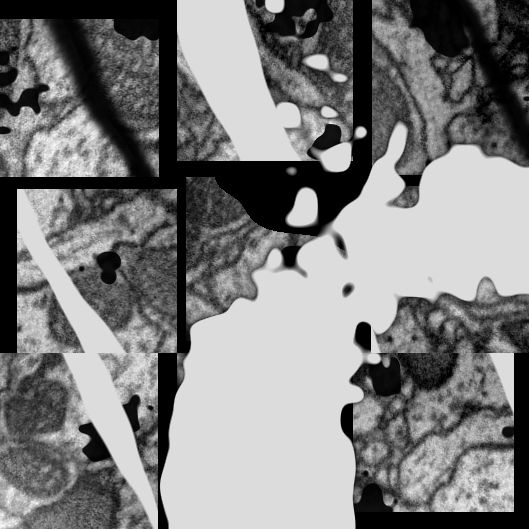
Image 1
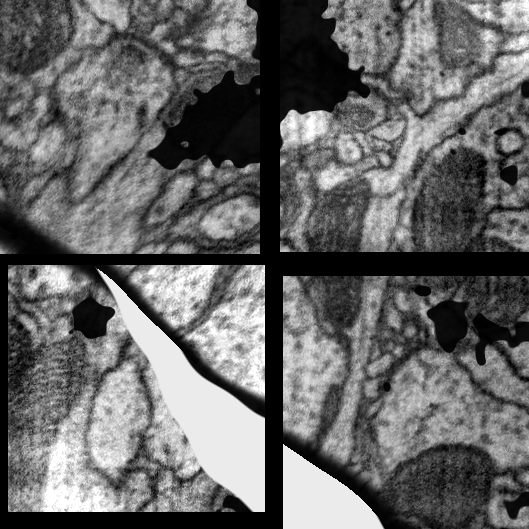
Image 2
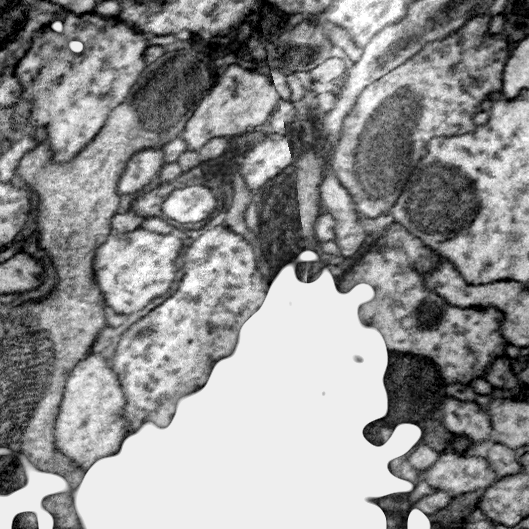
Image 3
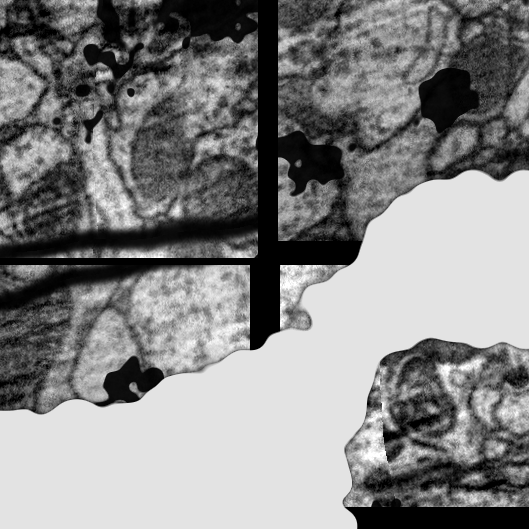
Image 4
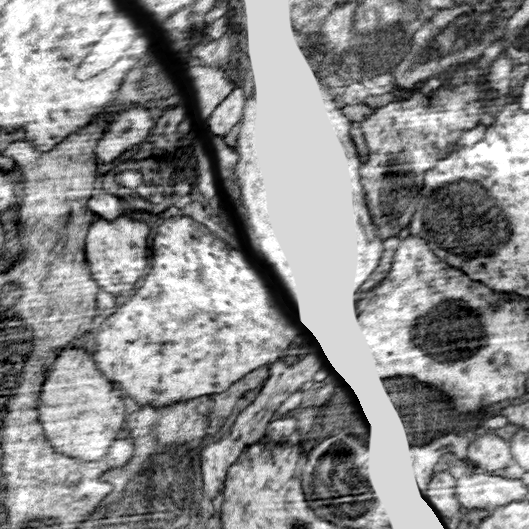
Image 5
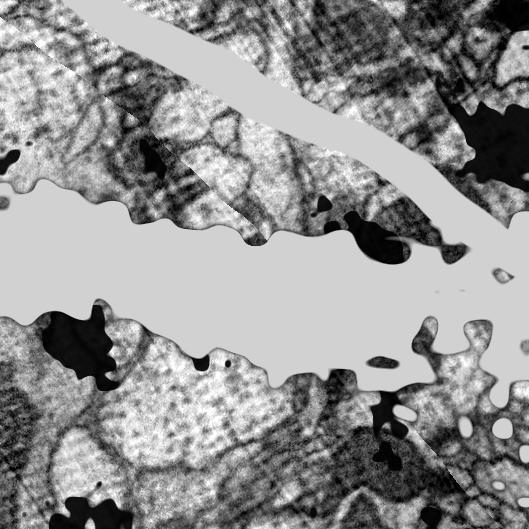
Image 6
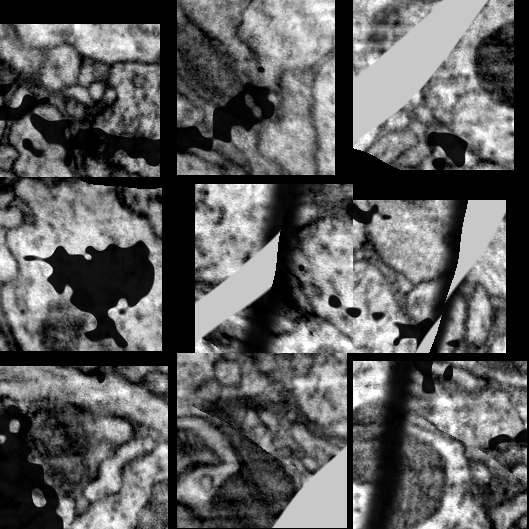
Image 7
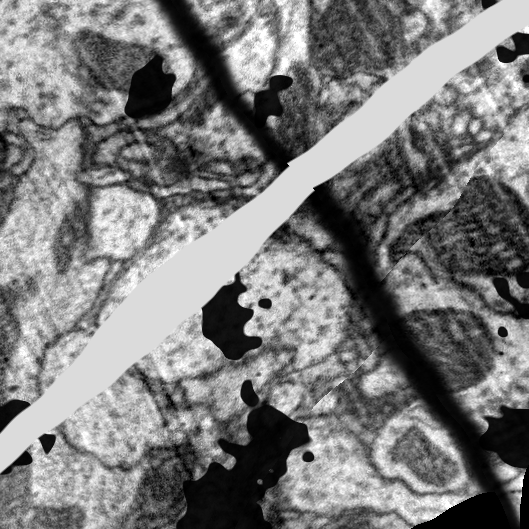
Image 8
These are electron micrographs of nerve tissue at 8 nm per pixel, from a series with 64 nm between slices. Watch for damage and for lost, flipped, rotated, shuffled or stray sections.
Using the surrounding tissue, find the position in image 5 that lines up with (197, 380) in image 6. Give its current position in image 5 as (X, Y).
(204, 306)

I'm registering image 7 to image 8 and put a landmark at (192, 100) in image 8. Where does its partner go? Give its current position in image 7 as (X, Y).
(9, 42)

